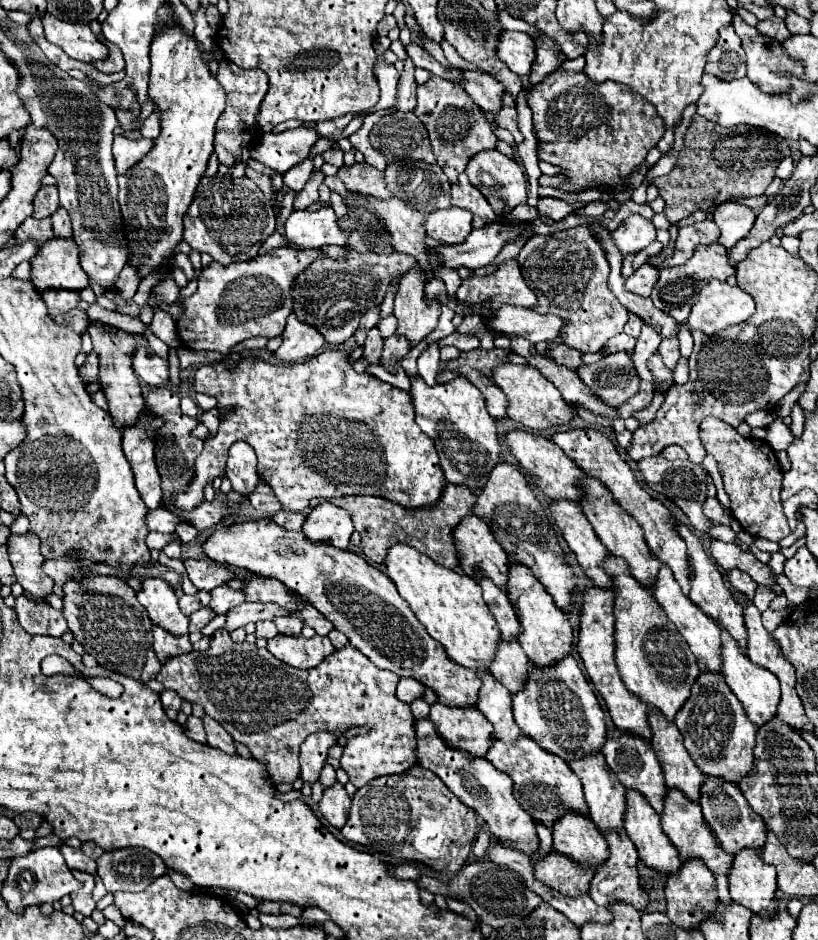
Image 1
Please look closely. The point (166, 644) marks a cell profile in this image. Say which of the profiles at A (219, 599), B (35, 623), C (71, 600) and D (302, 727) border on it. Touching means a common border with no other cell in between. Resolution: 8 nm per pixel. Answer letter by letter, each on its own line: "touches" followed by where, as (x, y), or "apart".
A: apart
B: apart
C: touches (152, 644)
D: touches (176, 655)

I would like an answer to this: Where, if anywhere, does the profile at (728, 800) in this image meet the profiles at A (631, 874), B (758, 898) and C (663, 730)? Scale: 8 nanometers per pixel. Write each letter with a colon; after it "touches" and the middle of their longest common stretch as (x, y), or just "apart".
A: apart
B: touches (744, 848)
C: touches (699, 787)

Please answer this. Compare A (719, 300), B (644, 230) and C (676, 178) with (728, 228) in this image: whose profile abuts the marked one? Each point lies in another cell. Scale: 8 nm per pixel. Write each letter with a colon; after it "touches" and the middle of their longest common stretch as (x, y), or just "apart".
A: apart
B: apart
C: touches (720, 203)

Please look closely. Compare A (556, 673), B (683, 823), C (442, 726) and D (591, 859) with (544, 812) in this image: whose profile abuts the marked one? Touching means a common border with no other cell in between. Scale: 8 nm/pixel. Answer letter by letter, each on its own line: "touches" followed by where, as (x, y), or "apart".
A: touches (544, 748)
B: apart
C: touches (490, 745)
D: touches (567, 811)

